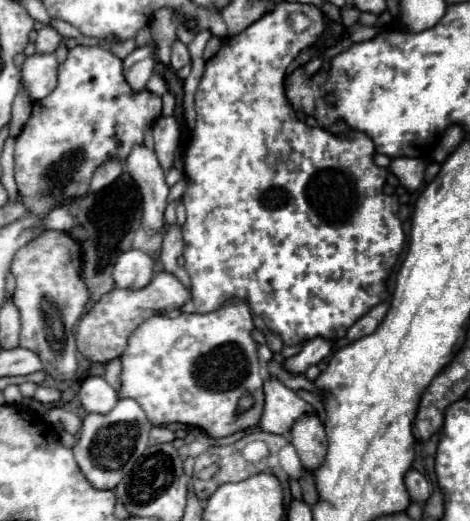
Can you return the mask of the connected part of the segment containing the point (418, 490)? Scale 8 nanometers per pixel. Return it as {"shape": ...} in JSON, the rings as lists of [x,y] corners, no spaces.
{"shape":[[[409,470],[407,472],[405,484],[407,484],[407,492],[409,492],[411,500],[417,502],[417,504],[425,504],[431,498],[431,494],[433,494],[433,488],[427,482],[427,478],[421,472],[417,472],[417,470]]]}

